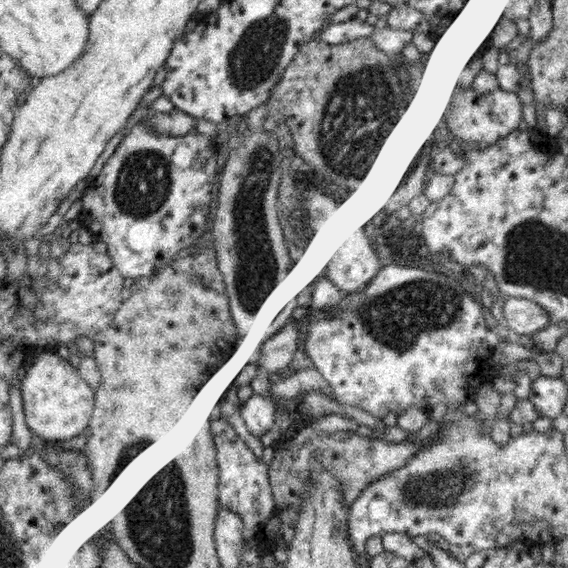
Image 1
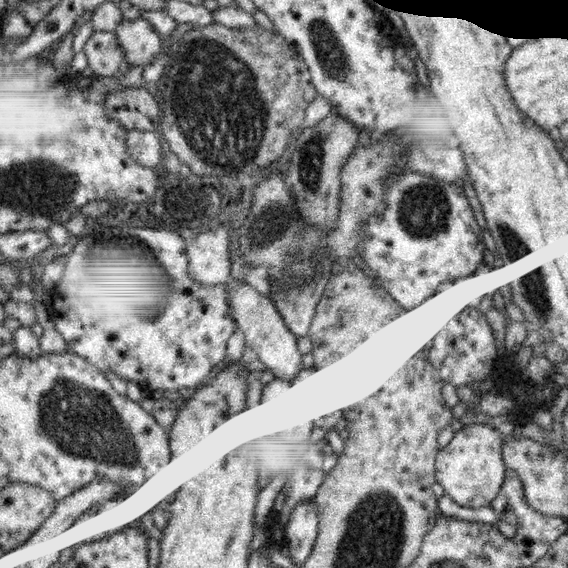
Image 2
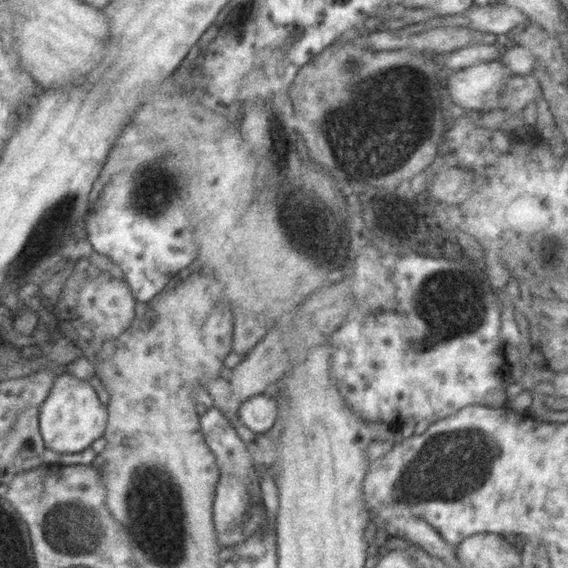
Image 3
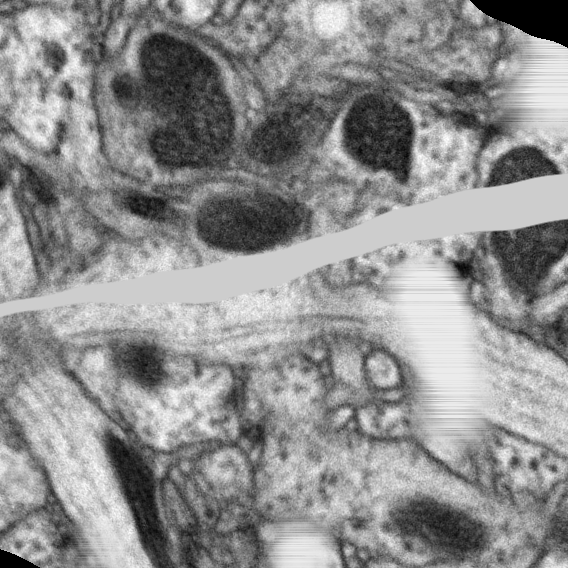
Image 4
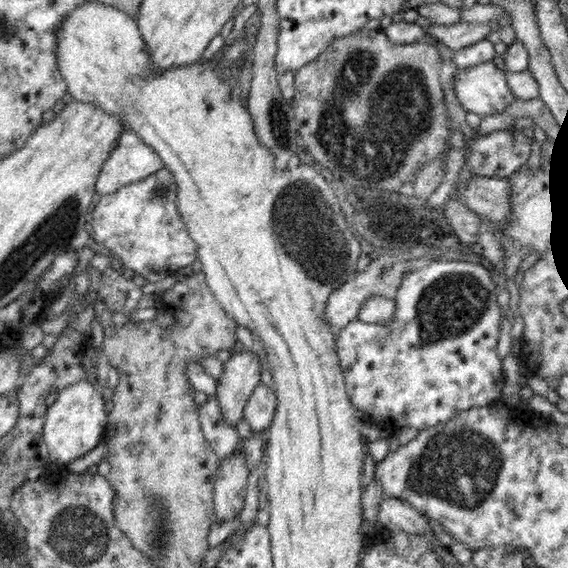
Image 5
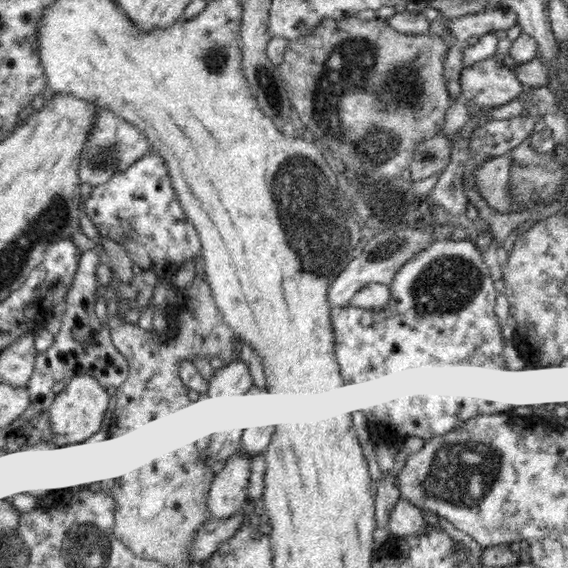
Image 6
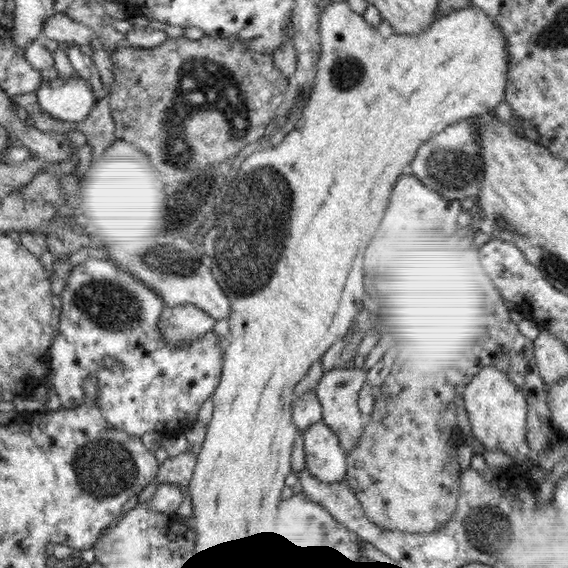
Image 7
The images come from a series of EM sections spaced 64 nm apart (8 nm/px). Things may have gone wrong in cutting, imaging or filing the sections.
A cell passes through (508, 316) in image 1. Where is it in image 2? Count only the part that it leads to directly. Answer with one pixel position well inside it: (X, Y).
(20, 247)

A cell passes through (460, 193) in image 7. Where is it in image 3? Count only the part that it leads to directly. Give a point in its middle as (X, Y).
(132, 149)

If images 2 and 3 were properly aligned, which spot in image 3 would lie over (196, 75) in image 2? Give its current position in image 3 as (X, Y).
(404, 102)

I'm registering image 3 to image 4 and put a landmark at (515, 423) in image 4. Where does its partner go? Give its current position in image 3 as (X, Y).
(288, 545)

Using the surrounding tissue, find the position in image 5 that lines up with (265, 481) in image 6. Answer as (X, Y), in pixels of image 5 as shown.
(267, 463)

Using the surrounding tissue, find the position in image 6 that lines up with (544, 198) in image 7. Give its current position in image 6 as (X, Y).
(13, 189)

